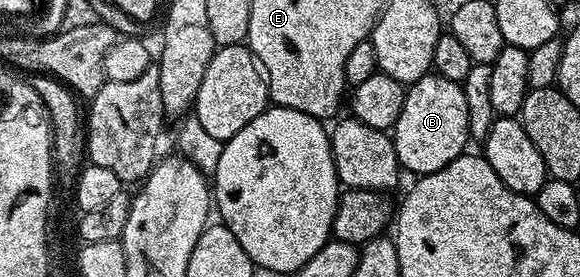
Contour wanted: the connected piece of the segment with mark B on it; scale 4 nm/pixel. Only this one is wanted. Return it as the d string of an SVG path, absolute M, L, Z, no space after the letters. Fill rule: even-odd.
M423 74L417 82L405 89L402 116L398 116L390 137L401 167L412 176L423 176L446 168L450 160L465 153L469 145L468 113L463 85L454 80L446 80L440 74Z

